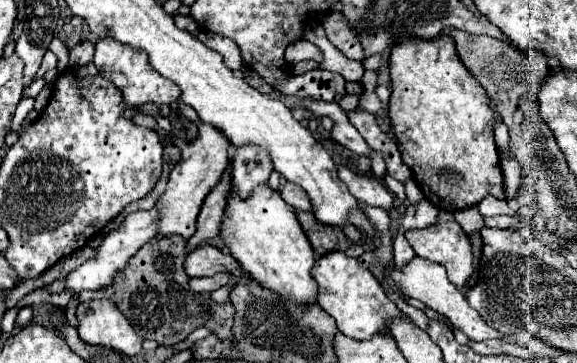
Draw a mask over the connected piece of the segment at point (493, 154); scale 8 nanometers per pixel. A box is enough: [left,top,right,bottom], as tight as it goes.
[388,35,504,209]

